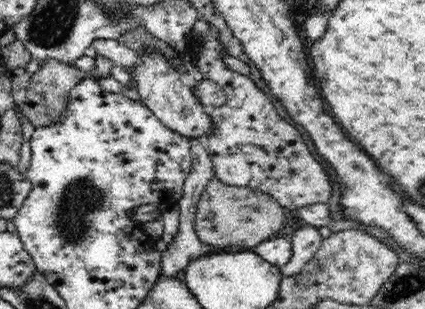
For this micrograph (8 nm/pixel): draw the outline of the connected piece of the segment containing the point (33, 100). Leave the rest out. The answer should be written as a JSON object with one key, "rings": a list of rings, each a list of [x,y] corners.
{"rings":[[[46,60],[44,64],[38,64],[32,76],[32,84],[28,86],[24,104],[20,106],[23,116],[35,128],[38,128],[39,125],[50,126],[50,124],[56,124],[58,118],[68,108],[69,92],[83,80],[85,74],[79,68],[75,67],[74,64],[65,64],[58,60]]]}

